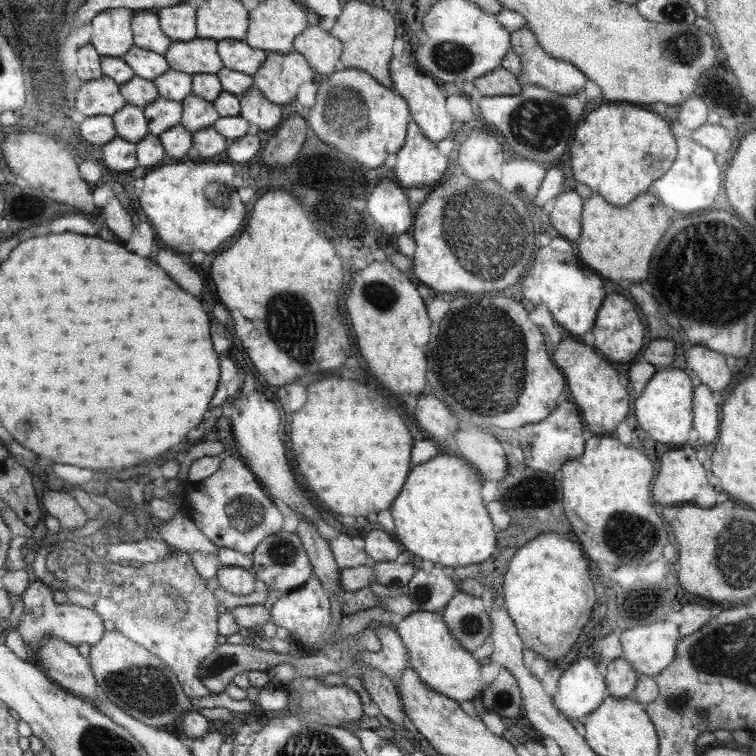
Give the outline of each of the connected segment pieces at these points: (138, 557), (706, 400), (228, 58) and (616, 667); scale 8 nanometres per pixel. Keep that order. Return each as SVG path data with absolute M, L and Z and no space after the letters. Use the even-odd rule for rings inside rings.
M142 539L138 541L114 542L107 544L106 560L119 563L120 560L135 560L143 564L156 563L170 553L178 551L162 540Z
M698 382L694 390L694 430L696 442L710 442L718 436L721 430L720 418L718 418L718 406L716 398L719 396L712 392L708 386Z
M224 39L218 41L218 52L226 68L248 73L251 77L261 70L268 58L268 51L255 49L245 40Z
M626 658L614 659L607 671L605 678L609 696L629 697L636 690L640 675Z

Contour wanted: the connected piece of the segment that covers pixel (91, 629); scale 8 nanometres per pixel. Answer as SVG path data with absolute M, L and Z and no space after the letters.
M34 577L29 584L29 588L24 592L22 602L24 602L24 611L16 630L21 634L25 646L33 657L40 651L40 641L46 635L64 639L70 645L78 648L80 644L84 643L92 647L100 643L107 631L104 629L103 618L100 618L100 615L96 614L94 610L82 608L82 606L70 602L64 604L55 603L54 590Z

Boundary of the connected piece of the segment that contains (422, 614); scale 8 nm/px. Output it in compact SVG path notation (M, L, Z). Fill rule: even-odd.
M413 610L393 627L406 644L409 664L418 672L422 682L428 684L434 692L458 702L466 702L474 698L478 692L482 692L484 684L487 683L482 680L478 660L474 660L472 654L454 638L441 612Z

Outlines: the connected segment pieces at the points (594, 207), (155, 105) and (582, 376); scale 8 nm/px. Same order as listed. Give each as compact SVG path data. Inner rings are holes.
M596 192L584 203L582 238L576 246L582 260L586 260L586 264L590 264L594 270L600 270L598 274L610 278L612 282L642 282L648 276L652 252L656 250L656 244L662 240L668 228L668 216L664 212L664 206L650 192L638 195L632 203L623 207L610 204Z
M159 96L152 104L145 106L143 112L148 119L149 133L159 136L169 128L180 125L183 108L181 102Z
M566 336L558 342L553 358L554 364L566 375L568 390L574 402L578 408L582 408L582 420L586 420L594 432L613 435L616 426L626 418L630 408L630 396L628 390L620 384L618 372L602 356L598 356L592 347L580 344L574 336Z

